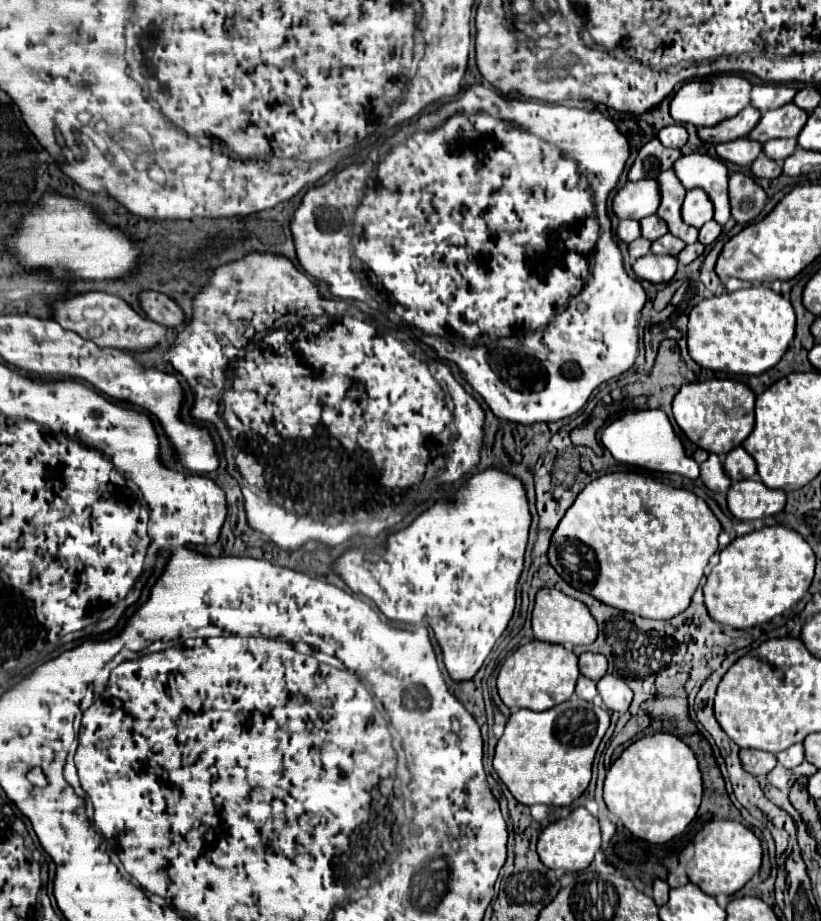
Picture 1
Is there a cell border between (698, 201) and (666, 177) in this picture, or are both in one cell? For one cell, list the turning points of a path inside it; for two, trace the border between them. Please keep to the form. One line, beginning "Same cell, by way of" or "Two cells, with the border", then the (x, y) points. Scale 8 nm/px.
Two cells, with the border (687, 191), (686, 197), (685, 199), (683, 199), (682, 204), (682, 218), (687, 225), (695, 226), (699, 229)

